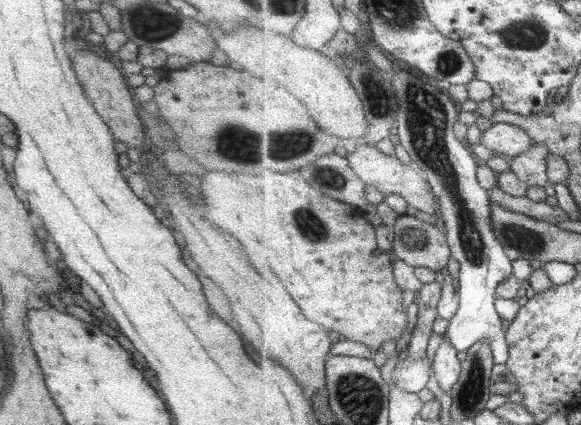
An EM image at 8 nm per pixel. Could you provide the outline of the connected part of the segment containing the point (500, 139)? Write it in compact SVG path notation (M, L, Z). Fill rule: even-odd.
M493 123L481 134L480 143L497 157L497 153L508 157L520 157L532 146L532 138L524 128L508 123Z

